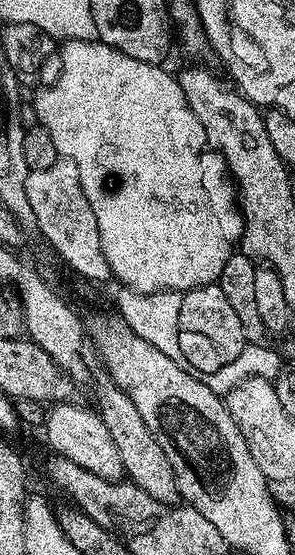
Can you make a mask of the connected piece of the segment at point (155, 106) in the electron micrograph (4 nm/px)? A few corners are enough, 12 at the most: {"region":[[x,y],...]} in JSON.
{"region":[[94,40],[61,45],[32,101],[76,162],[111,277],[218,281],[177,75]]}

